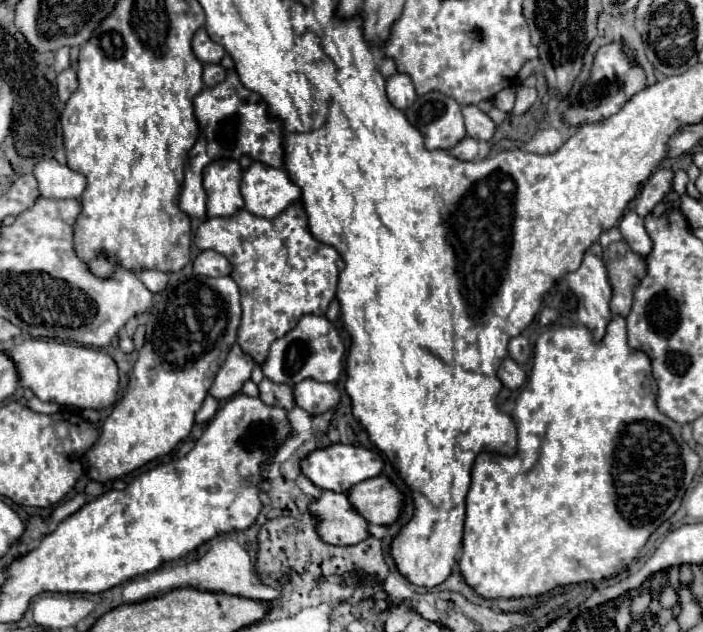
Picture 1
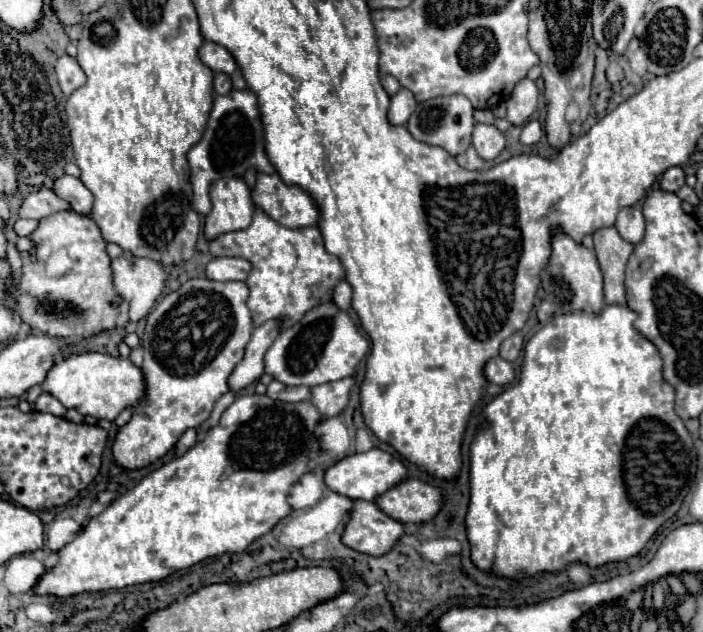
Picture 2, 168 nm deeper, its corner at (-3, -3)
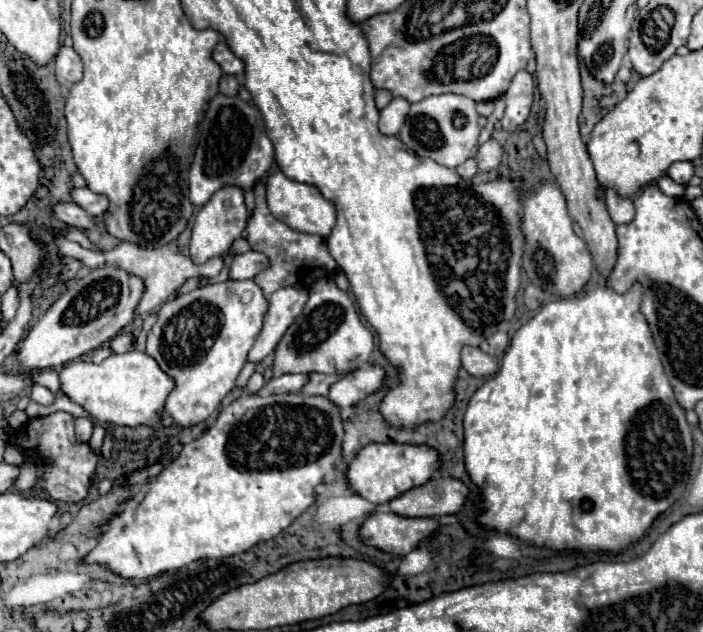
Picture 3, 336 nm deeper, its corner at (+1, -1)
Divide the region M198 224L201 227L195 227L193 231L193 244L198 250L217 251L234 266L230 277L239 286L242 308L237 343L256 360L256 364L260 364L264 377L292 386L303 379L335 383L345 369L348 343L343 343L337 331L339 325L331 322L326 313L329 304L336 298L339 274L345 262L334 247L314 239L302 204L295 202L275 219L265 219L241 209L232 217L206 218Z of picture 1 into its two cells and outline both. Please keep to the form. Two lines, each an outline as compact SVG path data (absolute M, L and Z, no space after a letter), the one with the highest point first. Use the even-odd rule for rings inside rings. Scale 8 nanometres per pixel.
M295 202L275 219L253 215L245 209L232 217L206 218L193 231L199 251L213 250L233 264L230 277L240 291L242 318L237 343L256 360L265 362L271 343L297 326L302 315L323 315L336 298L339 274L345 267L342 257L330 245L314 239L305 208Z
M302 315L297 326L288 331L284 337L271 343L265 362L260 364L263 375L275 383L295 386L303 379L315 379L320 382L336 382L345 369L348 343L343 343L337 323L331 322L323 315Z

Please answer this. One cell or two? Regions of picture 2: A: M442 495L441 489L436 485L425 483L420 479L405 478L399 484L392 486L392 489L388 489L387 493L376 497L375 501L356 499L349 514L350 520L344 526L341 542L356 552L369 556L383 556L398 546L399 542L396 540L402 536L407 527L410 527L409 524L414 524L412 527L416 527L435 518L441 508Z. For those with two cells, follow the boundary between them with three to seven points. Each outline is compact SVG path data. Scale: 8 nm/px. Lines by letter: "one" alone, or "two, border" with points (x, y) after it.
A: two, border (375, 501), (386, 514), (395, 518), (406, 527)

